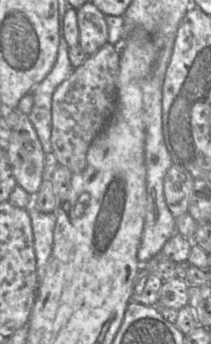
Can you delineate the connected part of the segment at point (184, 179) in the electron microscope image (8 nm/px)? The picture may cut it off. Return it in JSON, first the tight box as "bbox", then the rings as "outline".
{"bbox":[164,163,194,218],"outline":[[[173,163],[164,177],[164,196],[174,218],[188,213],[194,178],[182,166]]]}

